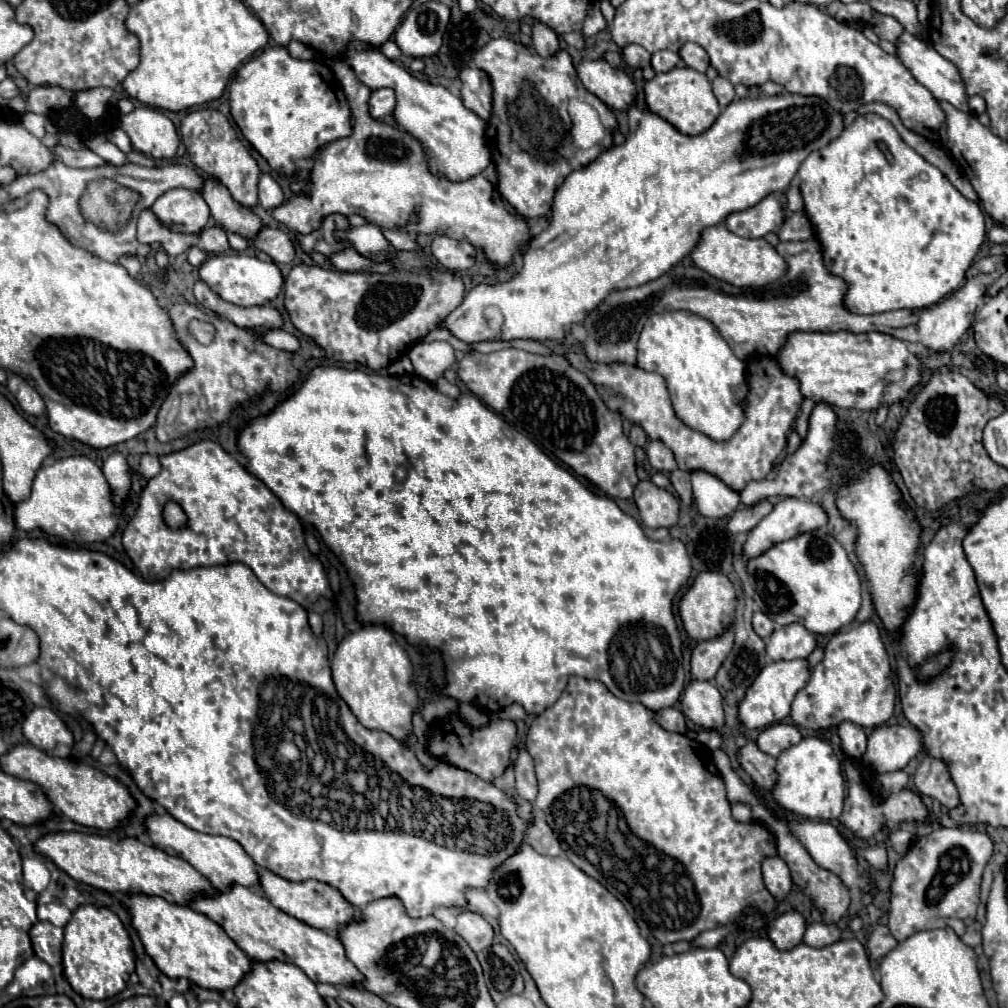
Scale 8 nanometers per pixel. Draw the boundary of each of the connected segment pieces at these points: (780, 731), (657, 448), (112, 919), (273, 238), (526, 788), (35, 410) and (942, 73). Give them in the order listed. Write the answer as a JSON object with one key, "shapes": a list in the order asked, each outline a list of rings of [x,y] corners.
{"shapes":[[[[775,723],[775,725],[771,725],[771,727],[767,727],[765,731],[759,733],[757,745],[763,753],[767,753],[771,757],[777,757],[783,749],[787,749],[791,745],[797,745],[801,739],[803,737],[801,737],[797,725]]],[[[649,441],[647,443],[647,459],[651,463],[653,469],[657,471],[663,471],[663,473],[671,473],[677,469],[677,463],[675,463],[675,457],[671,453],[671,449],[663,443],[663,441]]],[[[77,907],[63,941],[63,973],[73,991],[85,999],[109,999],[125,989],[131,971],[135,971],[133,945],[119,917],[107,907]]],[[[261,229],[253,241],[253,245],[265,251],[277,263],[291,263],[295,257],[295,247],[291,237],[283,229]]],[[[521,751],[517,757],[515,779],[517,779],[519,797],[533,801],[537,795],[537,779],[535,779],[535,771],[533,771],[533,759],[527,751]]],[[[9,373],[9,377],[7,377],[7,389],[15,395],[15,399],[19,401],[19,405],[21,405],[21,409],[25,413],[29,413],[29,415],[41,415],[45,411],[45,403],[41,399],[41,395],[37,393],[37,389],[31,387],[17,373]]],[[[903,33],[903,35],[899,37],[899,43],[897,43],[897,55],[899,55],[899,59],[905,63],[905,67],[913,73],[913,77],[915,77],[921,85],[925,85],[925,87],[935,95],[935,99],[947,101],[947,103],[951,103],[953,107],[957,107],[957,109],[961,109],[961,111],[965,111],[965,113],[969,111],[967,97],[965,97],[965,83],[961,81],[961,75],[957,73],[957,67],[955,67],[951,61],[947,61],[945,57],[941,57],[941,55],[933,49],[933,45],[919,41],[919,39],[913,37],[911,33]]]]}

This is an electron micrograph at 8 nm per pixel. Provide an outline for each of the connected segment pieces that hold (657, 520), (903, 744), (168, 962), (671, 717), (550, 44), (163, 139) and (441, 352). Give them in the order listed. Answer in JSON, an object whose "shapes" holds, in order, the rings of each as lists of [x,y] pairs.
{"shapes":[[[[649,479],[639,481],[633,491],[641,521],[645,527],[671,527],[679,519],[679,501],[667,489],[653,485]]],[[[879,727],[871,733],[863,763],[877,773],[903,769],[921,751],[921,731],[917,727]]],[[[131,893],[125,897],[125,907],[147,955],[167,977],[183,977],[197,983],[199,987],[225,991],[233,989],[237,981],[249,973],[251,959],[241,953],[241,949],[237,949],[229,937],[225,937],[225,931],[217,923],[209,921],[209,917],[203,913],[189,909],[189,905],[169,903],[153,895]]],[[[669,707],[669,709],[661,709],[655,713],[655,721],[665,729],[665,731],[675,731],[675,733],[685,733],[687,725],[685,725],[685,717],[679,709]]],[[[535,23],[533,25],[533,33],[531,33],[531,39],[533,39],[533,47],[535,51],[541,55],[541,57],[549,57],[553,53],[559,51],[559,39],[557,35],[545,25],[545,23]]],[[[137,107],[121,117],[121,127],[135,149],[155,159],[171,159],[179,147],[179,135],[173,121],[159,109]]],[[[431,341],[431,343],[417,343],[409,349],[409,359],[415,367],[415,373],[433,383],[441,377],[447,369],[455,365],[455,349],[447,341]]]]}

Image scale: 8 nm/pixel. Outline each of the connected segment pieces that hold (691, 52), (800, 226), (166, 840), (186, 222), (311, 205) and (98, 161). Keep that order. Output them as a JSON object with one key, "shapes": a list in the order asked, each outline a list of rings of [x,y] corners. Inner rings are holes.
{"shapes":[[[[685,43],[679,49],[679,57],[685,61],[687,67],[691,67],[699,73],[705,73],[705,69],[709,67],[709,57],[707,57],[705,49],[701,49],[701,45],[697,45],[697,43]]],[[[797,211],[785,219],[785,223],[777,235],[781,241],[805,241],[805,239],[811,239],[815,233],[813,233],[813,227],[811,227],[807,213]]],[[[151,813],[145,817],[145,831],[151,837],[151,841],[155,843],[155,847],[159,847],[161,851],[181,857],[185,859],[189,865],[193,865],[205,879],[211,881],[211,885],[219,891],[225,891],[229,885],[239,883],[239,885],[255,885],[259,887],[259,877],[257,877],[257,865],[251,861],[251,857],[243,851],[243,847],[229,839],[229,837],[221,837],[221,835],[207,835],[207,833],[199,833],[193,831],[189,827],[185,827],[183,823],[179,823],[177,819],[173,819],[171,815],[163,813]]],[[[171,189],[153,205],[153,215],[175,233],[201,233],[209,221],[209,207],[201,193],[191,189]]],[[[337,61],[331,65],[333,73],[343,85],[345,97],[353,113],[353,131],[349,137],[337,139],[321,149],[315,159],[309,181],[309,195],[295,193],[289,201],[275,207],[271,215],[287,225],[289,229],[307,235],[321,229],[321,223],[327,215],[357,213],[369,223],[375,223],[385,229],[405,229],[413,233],[433,233],[447,235],[453,239],[467,239],[475,247],[483,247],[487,259],[499,267],[507,267],[513,261],[513,255],[519,253],[519,243],[531,239],[527,223],[505,211],[503,201],[495,201],[495,183],[487,173],[481,173],[469,181],[451,183],[445,177],[437,177],[429,171],[421,143],[411,137],[401,127],[391,127],[369,115],[367,101],[371,89],[363,85],[353,69]],[[411,213],[419,215],[417,225],[409,225],[407,217]]],[[[57,145],[57,147],[53,149],[53,153],[57,155],[59,161],[63,161],[63,163],[69,165],[69,167],[79,167],[79,169],[83,169],[83,167],[107,165],[99,155],[95,155],[95,153],[89,151],[89,149],[77,149],[77,151],[73,151],[73,149],[67,149],[67,147]]]]}

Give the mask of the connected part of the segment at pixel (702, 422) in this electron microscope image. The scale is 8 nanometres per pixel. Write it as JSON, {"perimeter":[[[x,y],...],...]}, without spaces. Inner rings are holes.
{"perimeter":[[[665,311],[651,315],[649,321],[651,325],[643,327],[637,341],[637,367],[655,371],[665,379],[675,413],[685,425],[709,435],[715,441],[727,441],[743,423],[741,399],[747,397],[745,363],[733,355],[731,347],[717,333],[717,327],[705,317],[697,317],[689,311]]]}

